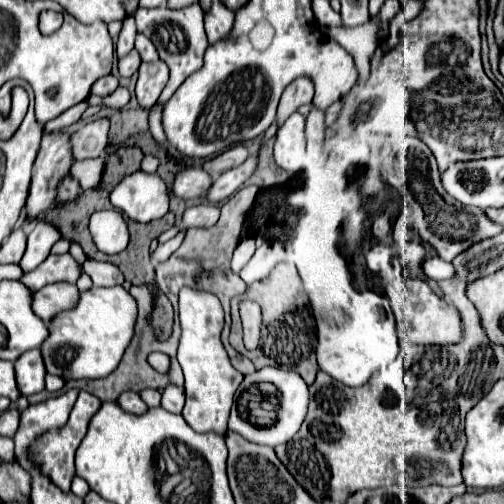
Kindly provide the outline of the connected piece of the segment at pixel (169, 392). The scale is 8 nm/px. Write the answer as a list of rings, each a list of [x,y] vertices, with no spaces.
[[[167,384],[161,392],[161,406],[171,413],[180,414],[185,403],[185,392],[183,386]]]

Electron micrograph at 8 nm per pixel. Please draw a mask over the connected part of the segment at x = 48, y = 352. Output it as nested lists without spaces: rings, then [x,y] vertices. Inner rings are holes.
[[[89,288],[79,294],[73,308],[59,312],[49,322],[49,336],[41,344],[41,356],[47,374],[61,376],[63,380],[105,378],[113,372],[131,342],[133,326],[137,320],[137,304],[133,296],[121,288]]]

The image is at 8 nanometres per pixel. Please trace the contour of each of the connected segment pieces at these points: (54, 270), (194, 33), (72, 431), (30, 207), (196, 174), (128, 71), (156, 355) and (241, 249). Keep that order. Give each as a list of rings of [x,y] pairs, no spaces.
[[[49,254],[35,270],[23,274],[21,282],[25,286],[29,286],[29,290],[35,292],[35,290],[39,290],[47,284],[53,284],[53,282],[75,284],[79,276],[81,276],[81,268],[71,258],[71,254],[61,254],[61,256]]]
[[[199,2],[189,4],[189,8],[179,8],[179,10],[171,10],[167,8],[167,4],[163,4],[161,8],[137,8],[133,18],[137,22],[137,30],[155,44],[159,58],[165,60],[171,70],[169,82],[159,96],[159,102],[167,102],[173,96],[173,92],[183,84],[183,80],[195,70],[199,70],[203,64],[203,54],[209,46],[205,30],[203,30],[203,10]]]
[[[81,390],[81,396],[77,398],[75,402],[75,408],[69,416],[69,422],[67,426],[63,426],[61,430],[57,432],[47,432],[45,436],[39,436],[33,450],[31,450],[31,458],[35,460],[37,466],[41,466],[41,472],[47,474],[61,490],[65,488],[65,492],[69,492],[71,488],[71,480],[75,476],[75,464],[73,464],[73,456],[75,456],[75,450],[79,446],[79,442],[85,438],[87,434],[87,426],[91,422],[91,418],[95,416],[95,412],[101,408],[101,400],[89,392],[83,392]]]
[[[49,132],[41,140],[41,148],[35,160],[35,172],[31,180],[29,198],[25,212],[21,214],[23,222],[35,222],[35,216],[53,206],[57,184],[67,174],[67,168],[73,162],[71,136],[65,132]]]
[[[185,168],[175,174],[171,194],[179,198],[199,198],[211,186],[211,178],[201,168]]]
[[[133,50],[133,52],[129,52],[127,56],[123,56],[123,58],[119,58],[117,60],[117,68],[119,68],[119,76],[123,76],[123,78],[129,78],[129,76],[133,76],[137,70],[139,70],[139,64],[141,64],[141,58],[139,58],[139,54]]]
[[[153,352],[147,360],[149,360],[149,364],[151,364],[157,372],[161,372],[161,374],[169,374],[171,358],[169,358],[169,356],[165,356],[163,352]]]
[[[243,238],[239,242],[239,246],[235,248],[233,256],[231,256],[231,272],[237,274],[249,262],[253,252],[255,252],[255,240],[253,238]]]

